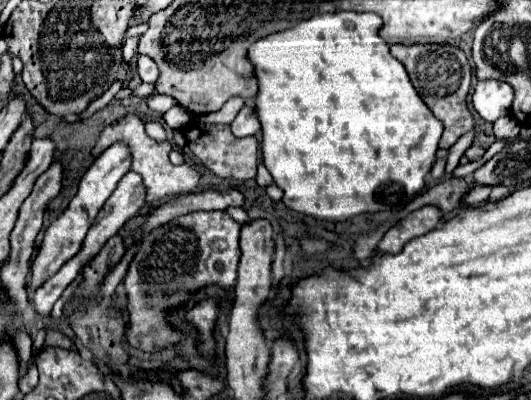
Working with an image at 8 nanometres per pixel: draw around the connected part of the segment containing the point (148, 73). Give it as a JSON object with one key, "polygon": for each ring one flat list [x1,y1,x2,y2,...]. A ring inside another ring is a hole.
{"polygon":[[142,54,142,56,138,56,138,74,140,74,142,82,156,82,160,76,160,70,150,56]]}

